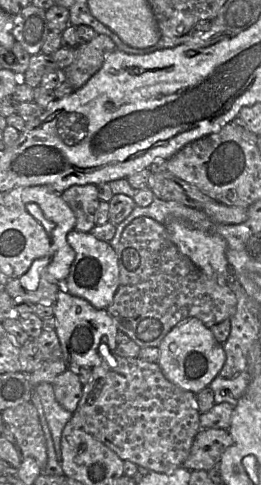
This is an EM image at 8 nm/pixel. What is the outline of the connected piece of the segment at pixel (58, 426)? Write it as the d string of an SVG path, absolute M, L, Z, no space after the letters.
M42 382L34 387L42 402L44 414L50 428L57 459L62 460L61 436L73 413L64 409L56 400L53 384Z

